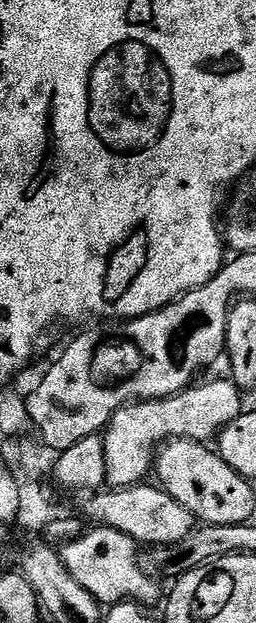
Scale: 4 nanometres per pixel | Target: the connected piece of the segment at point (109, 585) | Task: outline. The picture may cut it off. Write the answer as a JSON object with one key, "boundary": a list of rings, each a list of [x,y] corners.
{"boundary":[[[91,527],[77,539],[66,542],[62,546],[61,556],[69,575],[77,579],[89,595],[93,595],[100,606],[110,607],[127,602],[138,603],[144,607],[159,597],[156,578],[149,577],[139,562],[140,546],[129,535],[116,529]]]}

